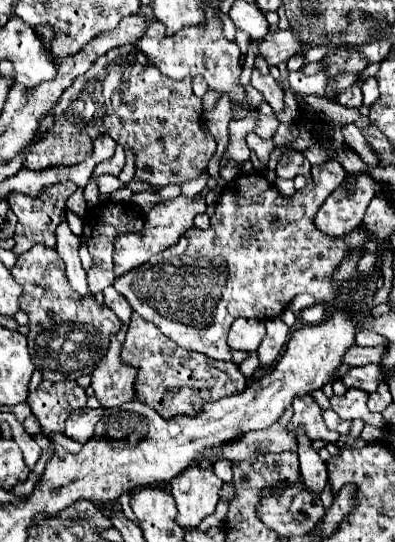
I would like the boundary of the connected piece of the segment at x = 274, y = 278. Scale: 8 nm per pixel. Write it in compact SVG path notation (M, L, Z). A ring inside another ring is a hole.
M327 162L321 166L313 166L311 182L303 190L295 190L293 196L281 196L273 182L269 182L263 174L251 172L241 174L233 182L223 186L223 196L218 199L215 214L211 216L211 224L207 230L191 228L187 234L179 238L181 246L167 248L161 252L161 266L143 264L133 272L115 280L115 290L123 294L133 310L143 316L147 322L153 322L167 338L177 342L181 348L201 352L213 360L231 360L241 364L249 354L237 352L227 346L227 332L235 318L257 318L271 320L281 316L281 312L289 306L289 302L297 294L313 294L317 302L333 302L343 292L357 292L363 288L363 280L359 274L351 276L347 284L339 284L333 288L331 276L335 268L339 268L339 260L347 256L347 244L351 248L363 248L367 236L355 228L355 232L347 236L323 236L319 228L315 228L315 212L321 208L323 200L341 186L345 180L345 170L339 162Z

